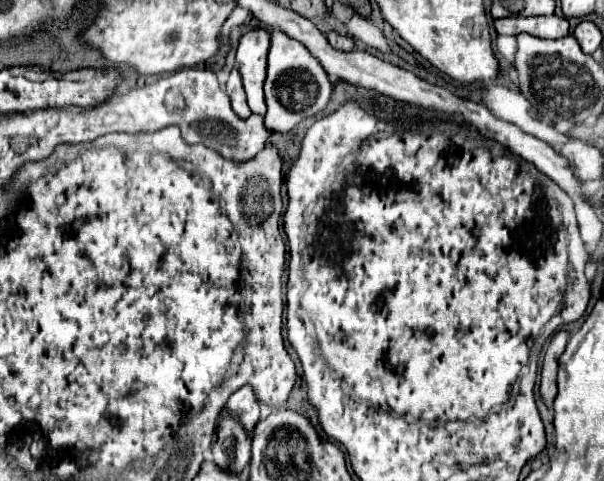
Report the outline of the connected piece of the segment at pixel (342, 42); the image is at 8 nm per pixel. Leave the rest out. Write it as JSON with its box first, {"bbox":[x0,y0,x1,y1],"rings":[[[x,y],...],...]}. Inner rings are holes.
{"bbox":[326,31,354,51],"rings":[[[330,31],[326,37],[328,37],[328,41],[330,41],[330,45],[332,45],[334,49],[340,49],[340,51],[352,51],[352,49],[354,49],[354,41],[348,39],[348,37],[342,37],[342,35],[332,33],[332,31]]]}

